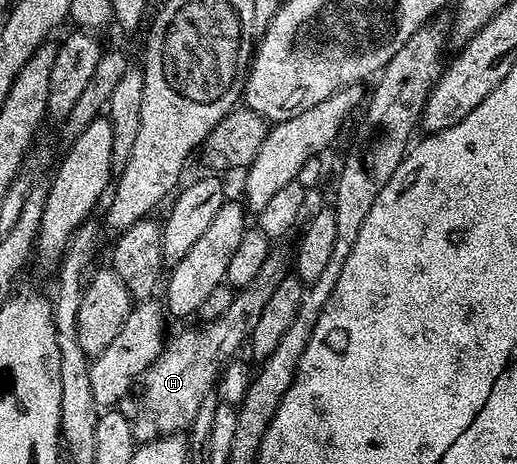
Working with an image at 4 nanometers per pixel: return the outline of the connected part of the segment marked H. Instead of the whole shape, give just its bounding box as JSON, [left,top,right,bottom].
[143,250,291,434]

